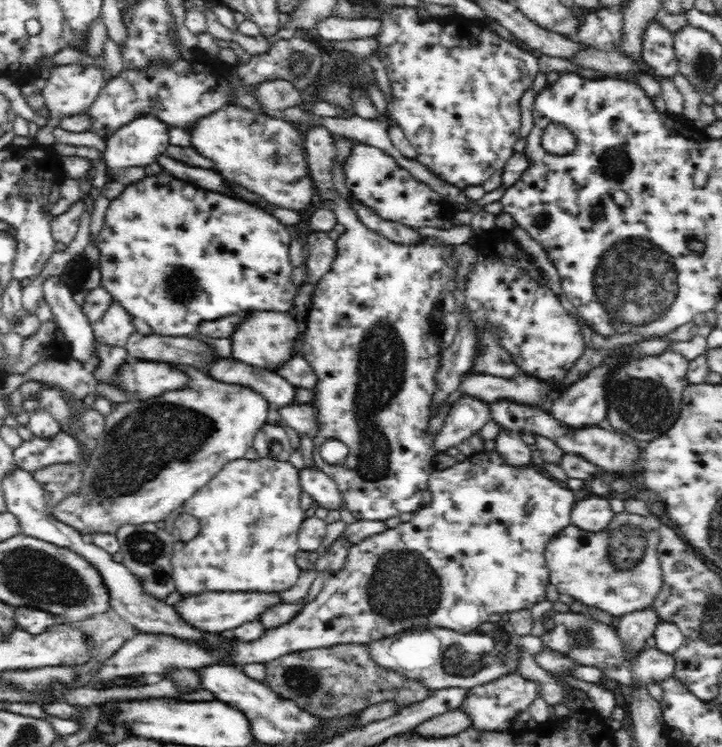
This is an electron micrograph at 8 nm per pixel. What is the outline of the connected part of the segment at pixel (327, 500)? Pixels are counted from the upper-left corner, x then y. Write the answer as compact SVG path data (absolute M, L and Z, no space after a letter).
M302 467L299 470L299 477L301 489L318 502L318 505L328 510L339 510L339 512L346 509L336 481L318 467Z

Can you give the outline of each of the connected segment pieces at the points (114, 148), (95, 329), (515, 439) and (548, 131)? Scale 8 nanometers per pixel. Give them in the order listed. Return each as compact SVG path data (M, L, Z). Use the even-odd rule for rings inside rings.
M140 116L140 118L127 122L118 130L115 130L105 139L105 142L106 150L104 150L102 156L104 162L106 162L104 174L108 177L108 181L112 182L123 169L128 169L130 166L145 167L152 162L156 162L158 153L165 154L169 145L167 125L153 116Z
M114 300L104 316L98 322L91 324L91 329L95 350L99 350L100 346L124 348L128 337L134 332L126 309Z
M502 424L498 425L499 429L494 438L495 451L510 465L532 465L532 447L522 440L518 432L508 429Z
M554 120L541 130L540 138L543 149L556 156L572 155L578 147L576 133L568 125Z

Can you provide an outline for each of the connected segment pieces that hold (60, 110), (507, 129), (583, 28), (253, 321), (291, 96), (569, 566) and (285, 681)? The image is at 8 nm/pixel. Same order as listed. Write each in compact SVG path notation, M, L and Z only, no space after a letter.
M60 65L55 66L46 75L46 86L42 92L44 96L44 107L48 108L47 125L40 127L37 132L36 141L40 146L49 146L50 148L56 142L53 135L53 129L60 126L62 118L68 116L78 116L78 114L86 113L86 110L98 98L99 90L106 86L107 79L104 77L102 67L95 65Z
M413 7L396 8L388 12L386 16L380 18L382 21L382 32L376 35L378 48L376 56L387 70L392 87L392 102L387 103L388 114L395 121L395 126L400 127L404 134L410 139L412 147L416 152L416 160L426 166L432 175L442 183L454 186L464 191L468 186L479 186L485 183L496 172L504 168L506 160L512 158L514 154L514 144L520 138L520 107L519 100L524 92L532 86L534 78L538 73L539 54L532 50L523 50L516 44L502 39L497 33L486 27L479 19L470 19L453 14L451 18L438 20L422 20L418 18Z
M604 8L586 14L579 22L576 32L569 37L579 44L579 49L576 49L569 58L570 64L576 70L590 70L598 74L624 76L624 74L634 74L634 72L640 73L644 69L642 62L636 62L636 59L630 57L622 47L623 24L622 10Z
M249 310L242 314L229 336L232 342L232 356L246 364L273 370L276 365L294 356L296 336L296 319L289 311Z
M284 79L269 80L256 88L256 97L264 103L261 112L274 116L279 115L283 108L298 105L302 101L300 94L300 87Z
M628 511L612 515L600 531L587 531L572 524L563 528L545 546L545 561L549 568L549 582L556 586L559 594L568 594L580 602L608 612L618 619L627 612L643 609L653 604L663 583L663 572L659 559L660 526L664 519L652 515L642 515Z
M364 645L302 650L276 658L264 666L264 683L279 698L294 702L316 718L346 716L390 700L399 702L401 709L414 702L422 702L432 694L421 682L409 681L376 665Z

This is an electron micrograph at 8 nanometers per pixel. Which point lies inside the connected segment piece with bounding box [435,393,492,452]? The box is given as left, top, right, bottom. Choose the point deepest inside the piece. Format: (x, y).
(469, 414)

